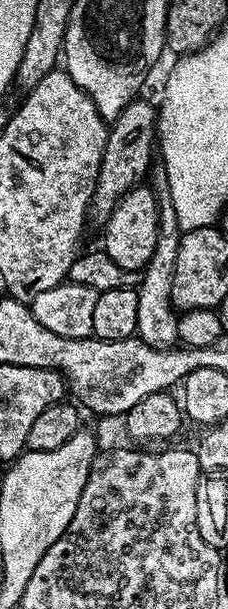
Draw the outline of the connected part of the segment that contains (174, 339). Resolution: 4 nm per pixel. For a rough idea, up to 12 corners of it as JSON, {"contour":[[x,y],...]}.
{"contour":[[151,165],[158,239],[141,271],[137,337],[150,346],[178,342],[172,298],[182,229],[168,172]]}

